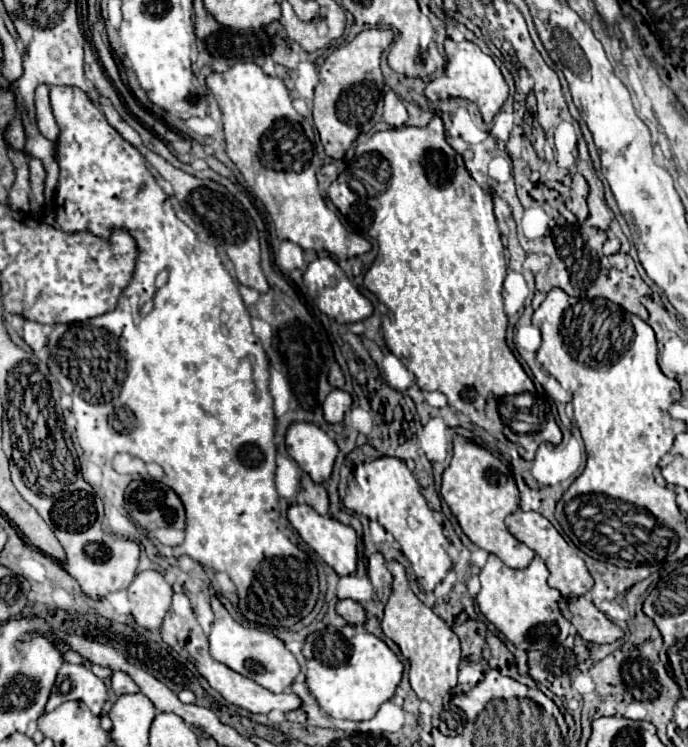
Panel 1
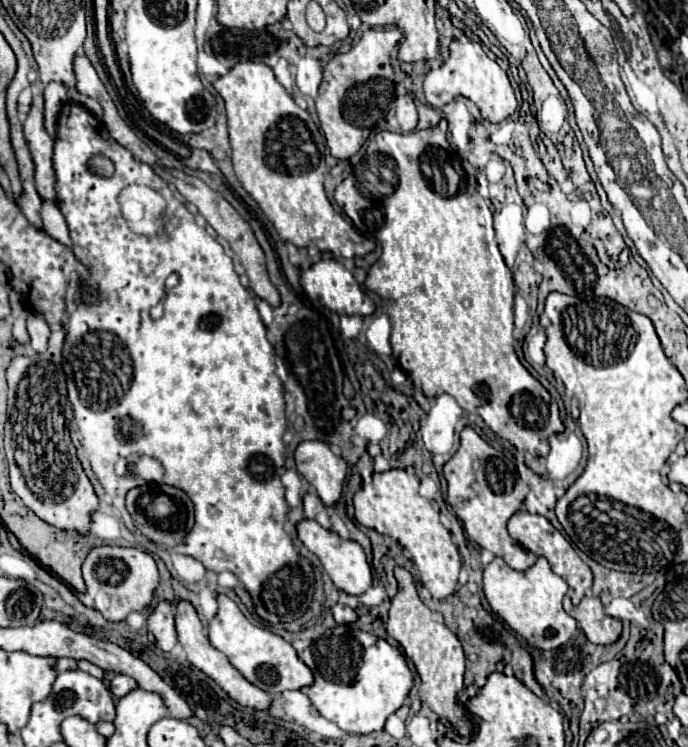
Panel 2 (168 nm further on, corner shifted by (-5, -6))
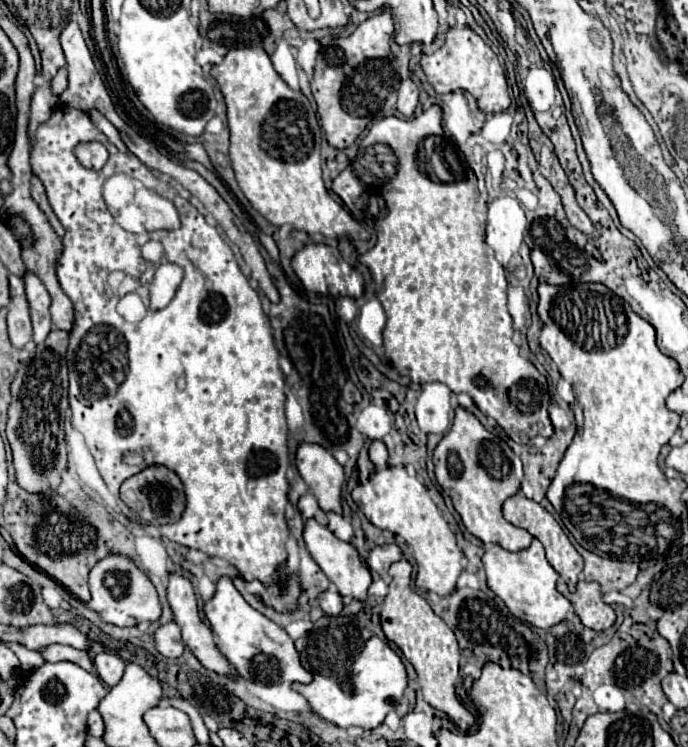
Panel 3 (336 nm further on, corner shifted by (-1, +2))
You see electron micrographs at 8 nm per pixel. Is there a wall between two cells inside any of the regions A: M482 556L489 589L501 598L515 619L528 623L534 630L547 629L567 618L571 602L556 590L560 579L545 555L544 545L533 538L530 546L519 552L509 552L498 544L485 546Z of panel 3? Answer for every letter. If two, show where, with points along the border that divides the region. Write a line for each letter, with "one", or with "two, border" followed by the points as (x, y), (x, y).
A: one

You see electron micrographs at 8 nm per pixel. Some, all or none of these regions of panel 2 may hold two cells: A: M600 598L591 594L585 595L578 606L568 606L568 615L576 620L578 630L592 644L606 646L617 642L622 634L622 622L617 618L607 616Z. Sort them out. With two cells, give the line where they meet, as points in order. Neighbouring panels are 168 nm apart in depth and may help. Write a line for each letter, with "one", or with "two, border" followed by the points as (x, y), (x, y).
A: one

